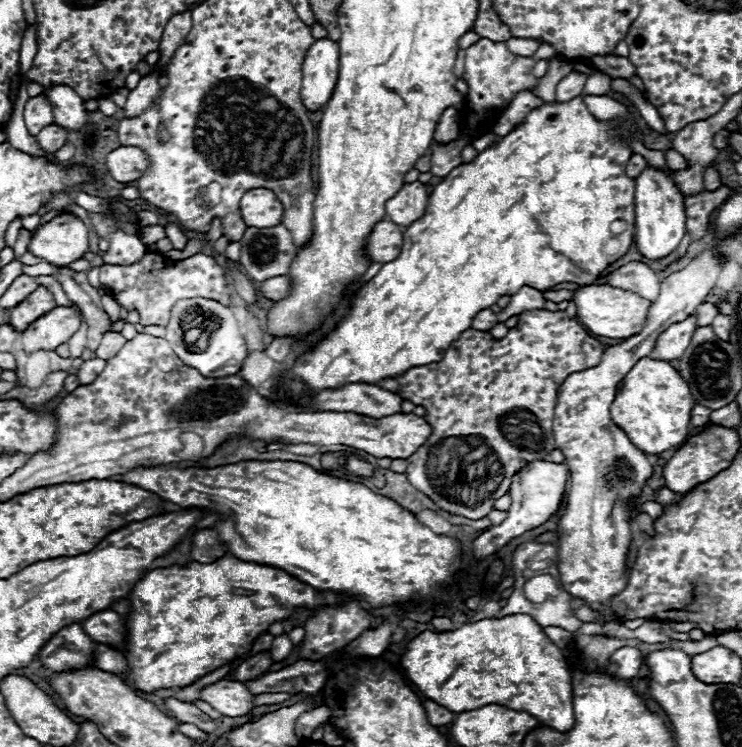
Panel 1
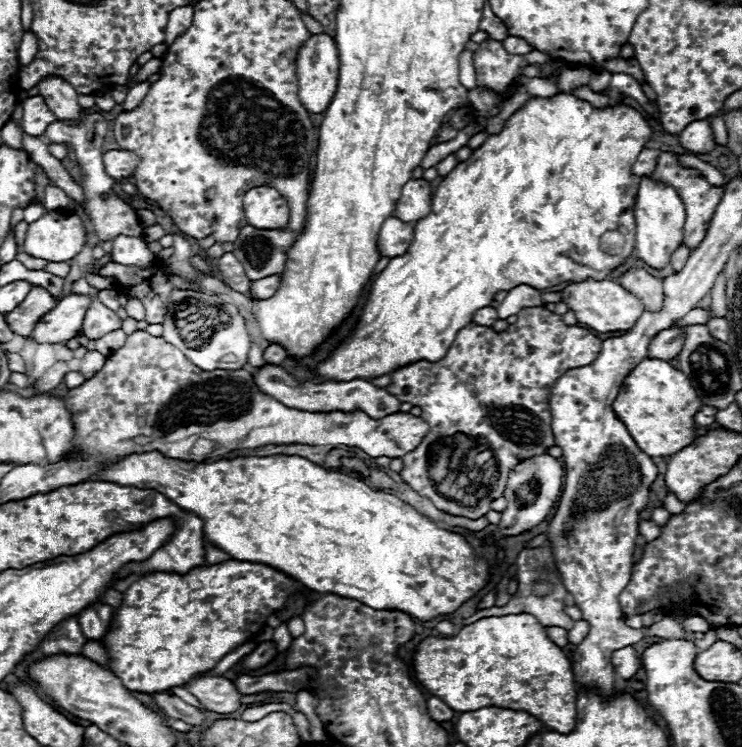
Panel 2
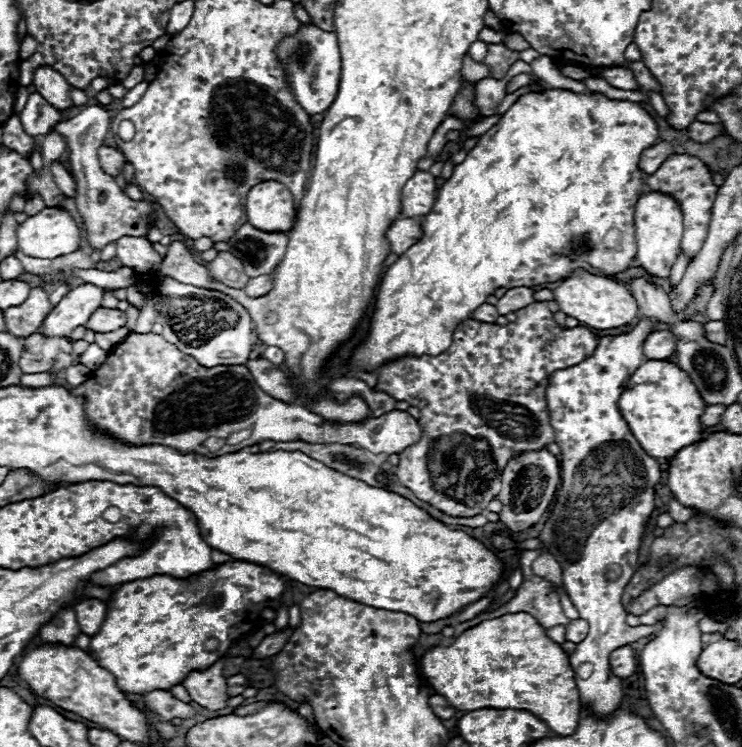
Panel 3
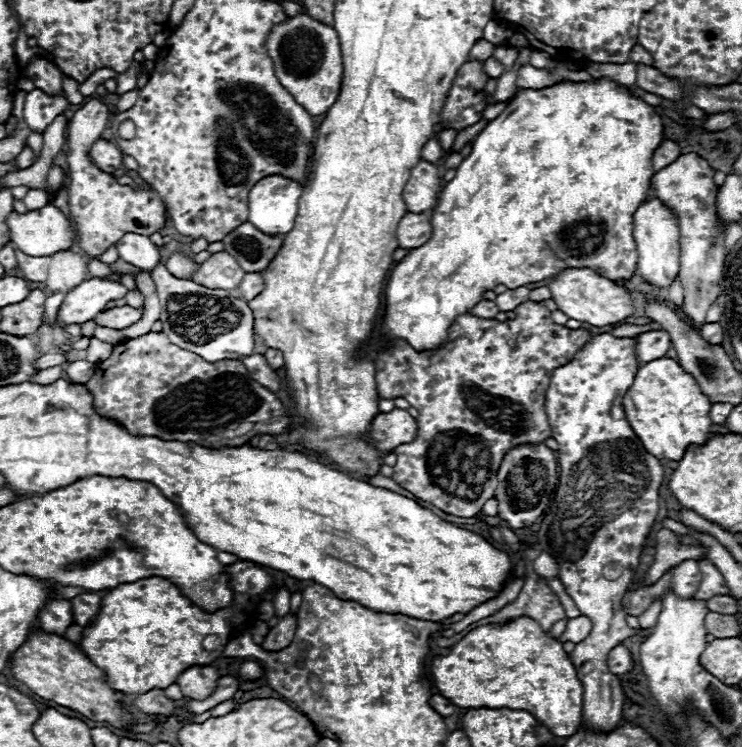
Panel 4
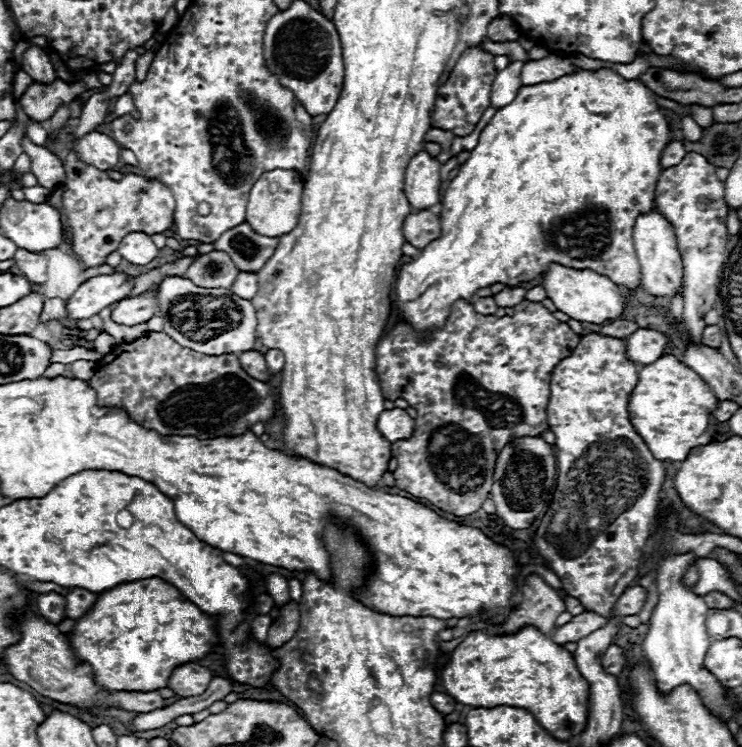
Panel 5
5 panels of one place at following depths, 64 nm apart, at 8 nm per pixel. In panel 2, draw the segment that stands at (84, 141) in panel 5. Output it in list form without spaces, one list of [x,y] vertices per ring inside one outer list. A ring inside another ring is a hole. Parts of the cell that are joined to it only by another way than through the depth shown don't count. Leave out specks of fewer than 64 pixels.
[[[108,150],[108,152],[104,152],[102,160],[104,160],[106,174],[110,174],[116,180],[134,176],[136,162],[138,162],[138,158],[126,150]]]

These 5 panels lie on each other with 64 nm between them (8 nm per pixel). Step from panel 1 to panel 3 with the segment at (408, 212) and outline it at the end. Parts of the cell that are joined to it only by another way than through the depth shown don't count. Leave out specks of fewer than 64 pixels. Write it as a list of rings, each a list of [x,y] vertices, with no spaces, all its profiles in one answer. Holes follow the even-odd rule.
[[[416,170],[402,190],[402,216],[424,216],[432,210],[436,200],[436,178],[428,170]]]

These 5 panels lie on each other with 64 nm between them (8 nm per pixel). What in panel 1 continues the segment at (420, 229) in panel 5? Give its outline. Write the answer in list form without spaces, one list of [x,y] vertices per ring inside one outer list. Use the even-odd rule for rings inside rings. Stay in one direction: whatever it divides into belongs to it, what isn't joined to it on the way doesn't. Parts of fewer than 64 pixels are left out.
[[[382,220],[374,226],[370,240],[368,240],[368,256],[370,262],[390,262],[394,260],[400,250],[402,250],[402,242],[404,242],[404,228],[390,222],[390,220]]]

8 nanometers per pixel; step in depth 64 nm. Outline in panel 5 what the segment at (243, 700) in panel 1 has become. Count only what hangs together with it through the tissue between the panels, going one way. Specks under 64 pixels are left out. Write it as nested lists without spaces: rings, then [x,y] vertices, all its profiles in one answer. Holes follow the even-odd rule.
[[[186,662],[172,672],[168,680],[168,688],[180,698],[188,698],[202,694],[208,688],[210,680],[212,680],[212,672],[208,668],[196,662]]]

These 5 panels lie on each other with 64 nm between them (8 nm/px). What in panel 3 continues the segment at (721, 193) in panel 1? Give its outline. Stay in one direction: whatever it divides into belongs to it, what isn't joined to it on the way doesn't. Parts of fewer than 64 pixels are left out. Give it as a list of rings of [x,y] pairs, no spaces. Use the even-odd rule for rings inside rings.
[[[672,154],[666,164],[662,164],[654,174],[648,176],[648,186],[652,186],[652,188],[646,188],[646,190],[668,194],[678,202],[682,216],[684,216],[684,220],[682,220],[684,232],[682,232],[680,250],[684,252],[684,256],[690,262],[702,250],[702,244],[708,236],[712,206],[714,206],[714,200],[718,194],[718,186],[714,186],[714,182],[712,182],[712,170],[702,160],[698,160],[694,156]]]

